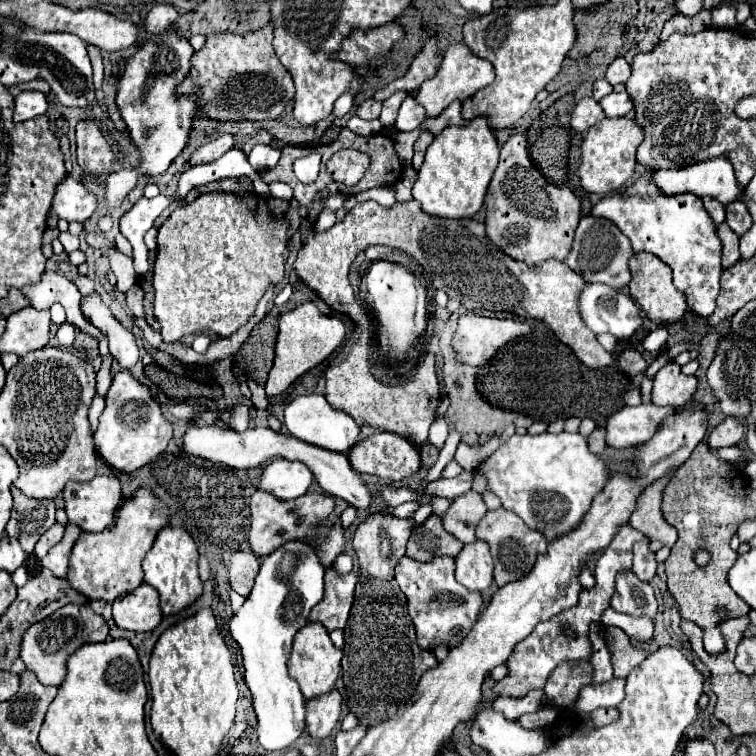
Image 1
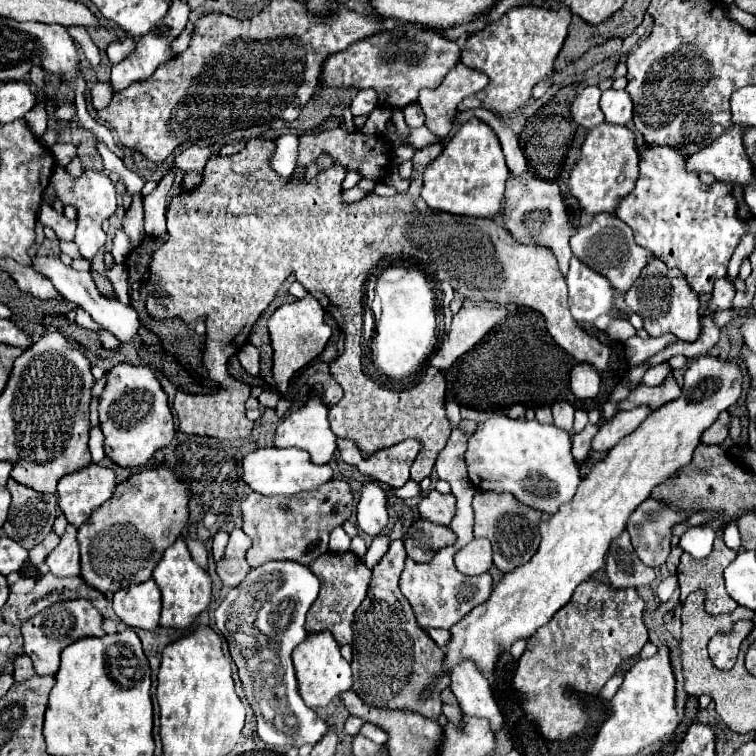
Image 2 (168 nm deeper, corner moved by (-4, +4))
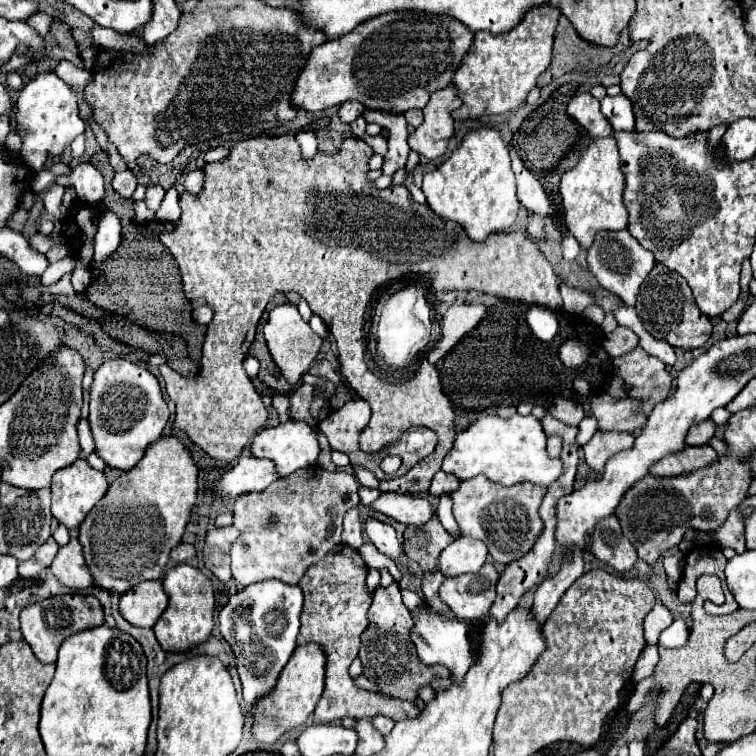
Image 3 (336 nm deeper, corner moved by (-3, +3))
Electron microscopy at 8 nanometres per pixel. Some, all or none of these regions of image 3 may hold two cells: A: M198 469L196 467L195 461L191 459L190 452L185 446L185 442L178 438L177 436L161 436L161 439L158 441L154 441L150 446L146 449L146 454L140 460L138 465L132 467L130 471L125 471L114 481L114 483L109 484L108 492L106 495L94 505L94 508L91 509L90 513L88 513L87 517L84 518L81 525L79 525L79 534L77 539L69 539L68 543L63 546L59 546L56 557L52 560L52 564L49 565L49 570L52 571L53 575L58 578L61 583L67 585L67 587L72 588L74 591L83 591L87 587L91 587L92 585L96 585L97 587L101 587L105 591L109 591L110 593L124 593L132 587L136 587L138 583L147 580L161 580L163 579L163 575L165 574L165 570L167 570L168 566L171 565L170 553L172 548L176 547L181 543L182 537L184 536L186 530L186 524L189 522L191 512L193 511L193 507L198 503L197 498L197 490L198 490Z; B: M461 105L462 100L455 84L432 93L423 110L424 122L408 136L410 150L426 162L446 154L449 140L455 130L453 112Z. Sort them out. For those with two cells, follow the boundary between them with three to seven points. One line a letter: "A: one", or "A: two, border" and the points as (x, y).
A: two, border (78, 538), (82, 547), (83, 559), (92, 577), (93, 584)
B: one

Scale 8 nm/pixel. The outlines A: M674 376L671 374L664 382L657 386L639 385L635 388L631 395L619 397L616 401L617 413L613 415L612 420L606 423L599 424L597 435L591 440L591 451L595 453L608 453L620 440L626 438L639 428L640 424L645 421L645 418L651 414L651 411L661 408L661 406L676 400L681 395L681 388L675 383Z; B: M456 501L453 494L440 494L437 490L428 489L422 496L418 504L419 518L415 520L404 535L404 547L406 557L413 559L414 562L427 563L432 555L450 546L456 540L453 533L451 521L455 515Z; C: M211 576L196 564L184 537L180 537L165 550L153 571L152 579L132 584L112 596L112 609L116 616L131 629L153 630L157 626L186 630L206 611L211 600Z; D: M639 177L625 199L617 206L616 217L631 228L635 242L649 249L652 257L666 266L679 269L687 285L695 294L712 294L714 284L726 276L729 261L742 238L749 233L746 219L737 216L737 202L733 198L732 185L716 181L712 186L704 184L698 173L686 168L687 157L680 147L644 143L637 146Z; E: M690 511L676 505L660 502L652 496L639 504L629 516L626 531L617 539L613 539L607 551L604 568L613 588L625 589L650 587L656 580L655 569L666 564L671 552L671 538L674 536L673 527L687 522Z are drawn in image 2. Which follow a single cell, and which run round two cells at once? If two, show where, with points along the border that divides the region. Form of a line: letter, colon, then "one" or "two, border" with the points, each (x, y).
A: two, border (651, 410), (647, 406), (637, 406), (618, 411)
B: two, border (419, 518), (435, 523), (450, 526)
C: two, border (152, 578), (161, 593), (158, 625)
D: one
E: two, border (627, 530), (630, 544), (636, 555), (646, 565), (654, 569)

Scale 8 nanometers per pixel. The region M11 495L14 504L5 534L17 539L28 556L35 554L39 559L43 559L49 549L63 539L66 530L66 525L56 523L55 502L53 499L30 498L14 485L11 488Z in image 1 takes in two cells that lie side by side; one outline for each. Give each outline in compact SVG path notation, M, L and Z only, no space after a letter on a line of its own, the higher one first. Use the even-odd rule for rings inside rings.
M14 485L11 495L14 504L5 534L17 539L29 556L43 533L56 524L56 505L53 499L30 498Z
M61 523L53 524L53 526L51 526L51 528L43 533L41 538L39 538L33 554L35 554L39 559L43 559L44 556L47 555L47 552L49 552L49 549L63 539L65 530L66 525Z

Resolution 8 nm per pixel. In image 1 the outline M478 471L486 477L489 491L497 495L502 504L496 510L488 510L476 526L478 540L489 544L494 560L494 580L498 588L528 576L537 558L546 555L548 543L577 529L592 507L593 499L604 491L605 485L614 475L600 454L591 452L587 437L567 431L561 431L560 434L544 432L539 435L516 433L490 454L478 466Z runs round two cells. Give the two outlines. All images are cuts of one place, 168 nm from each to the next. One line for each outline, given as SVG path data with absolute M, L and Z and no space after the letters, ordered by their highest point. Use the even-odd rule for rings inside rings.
M561 431L560 434L544 432L539 435L516 433L490 454L478 466L478 471L486 477L489 491L501 499L502 508L517 514L531 530L545 535L547 543L577 529L583 523L585 514L593 505L593 499L604 491L605 485L614 475L600 454L591 452L587 437L567 431Z
M502 507L488 510L482 520L477 523L476 536L478 540L484 540L486 544L489 544L494 560L494 580L498 588L528 576L537 558L540 555L546 555L548 547L545 535L537 530L531 530L517 514Z

